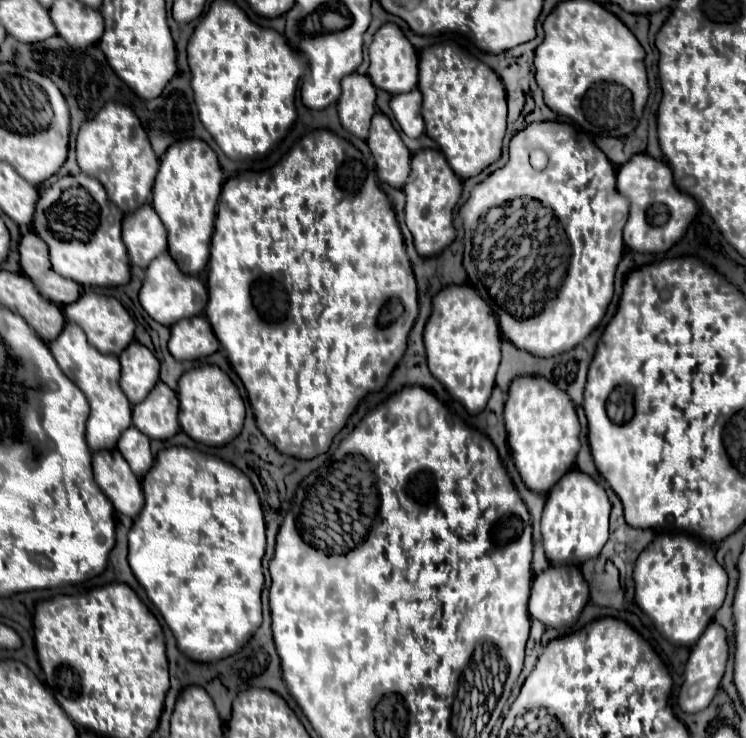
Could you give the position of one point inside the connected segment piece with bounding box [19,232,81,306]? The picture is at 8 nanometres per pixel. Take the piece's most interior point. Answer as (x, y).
(35, 264)

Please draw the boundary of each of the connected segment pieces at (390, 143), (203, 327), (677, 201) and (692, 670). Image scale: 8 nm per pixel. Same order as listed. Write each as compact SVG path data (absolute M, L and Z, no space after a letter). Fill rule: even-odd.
M385 114L373 116L367 144L377 164L377 178L393 188L403 188L411 172L409 150Z
M195 316L195 320L181 320L171 328L169 352L175 360L199 360L211 356L219 350L219 340L205 316Z
M647 154L633 156L627 164L623 164L617 170L617 188L631 202L631 214L625 226L625 246L633 252L641 254L667 252L675 242L681 240L687 226L693 222L697 214L697 202L675 188L671 168Z
M711 622L707 626L707 632L703 632L703 636L699 638L699 642L691 648L691 656L685 668L685 680L683 686L679 690L679 708L685 714L695 714L705 710L711 700L715 698L721 678L725 674L725 664L727 664L727 656L729 656L729 648L727 648L727 634L725 628L719 626L717 622Z

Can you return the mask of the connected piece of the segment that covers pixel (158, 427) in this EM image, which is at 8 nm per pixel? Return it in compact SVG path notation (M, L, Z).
M159 382L143 404L133 406L133 426L151 440L169 440L179 430L177 412L177 394L167 388L167 384Z

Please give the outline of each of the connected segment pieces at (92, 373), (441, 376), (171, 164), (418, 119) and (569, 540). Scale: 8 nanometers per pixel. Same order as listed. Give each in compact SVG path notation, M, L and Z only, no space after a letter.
M71 322L65 324L55 344L49 344L49 350L53 358L57 360L59 368L63 370L63 374L81 388L81 392L91 404L91 414L87 420L89 448L93 452L115 450L121 432L131 426L131 404L119 388L119 370L121 370L119 360L115 356L103 356L101 352L95 352L95 348L91 348L91 344L87 342L85 332L77 324L71 324Z
M451 286L443 288L439 296L435 296L435 308L433 314L425 326L425 348L429 348L429 370L431 374L447 388L447 392L465 406L469 414L479 414L495 386L495 374L501 362L501 334L499 334L499 324L497 318L493 316L489 304L469 286Z
M181 140L163 154L153 186L153 210L169 236L169 254L183 274L197 276L209 262L211 234L215 226L217 200L223 186L223 172L217 154L203 140Z
M415 88L407 94L399 94L391 98L391 110L401 130L409 138L419 138L425 132L423 116L421 116L421 92Z
M573 468L551 488L541 518L543 546L551 564L583 564L597 558L609 540L609 512L611 502L605 490L585 472Z

